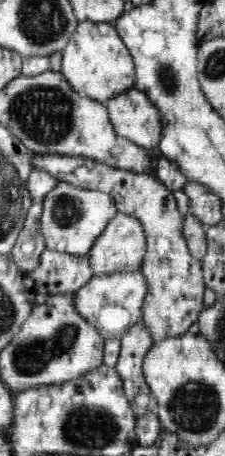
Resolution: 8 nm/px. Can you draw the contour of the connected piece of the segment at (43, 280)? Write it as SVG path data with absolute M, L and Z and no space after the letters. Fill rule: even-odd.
M45 249L39 265L28 271L35 296L63 296L76 293L93 277L87 254L74 256Z

